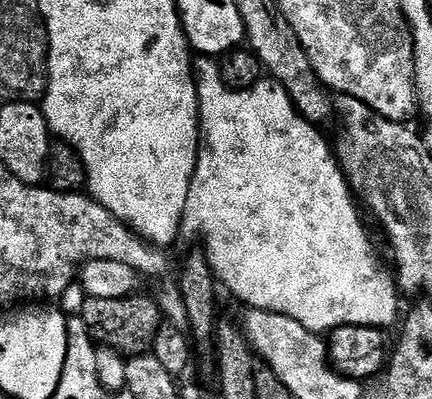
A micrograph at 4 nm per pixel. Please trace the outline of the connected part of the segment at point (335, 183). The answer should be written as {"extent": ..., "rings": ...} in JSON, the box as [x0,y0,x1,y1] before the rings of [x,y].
{"extent":[180,59,402,330],"rings":[[[197,59],[194,68],[198,73],[196,93],[200,103],[200,149],[196,154],[196,169],[194,178],[190,182],[190,198],[186,198],[184,220],[180,224],[180,236],[188,240],[194,239],[195,236],[201,236],[204,239],[202,251],[210,262],[213,276],[223,287],[225,284],[244,303],[244,306],[282,306],[282,311],[290,318],[305,322],[316,320],[317,329],[331,330],[341,328],[344,324],[391,329],[391,324],[395,325],[402,316],[401,297],[398,295],[397,285],[380,269],[380,262],[372,253],[372,242],[368,238],[363,222],[360,221],[361,209],[354,199],[354,193],[348,186],[348,180],[340,169],[329,141],[328,144],[324,141],[324,136],[320,133],[321,129],[311,124],[296,109],[290,94],[277,80],[261,78],[252,88],[232,91],[223,84],[220,66],[215,59]]]}

